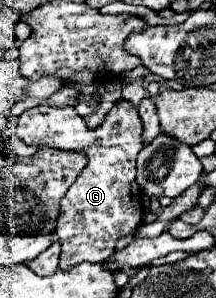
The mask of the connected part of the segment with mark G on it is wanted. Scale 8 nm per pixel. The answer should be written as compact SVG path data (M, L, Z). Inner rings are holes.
M121 99L113 105L113 109L105 115L103 123L97 125L95 129L87 127L85 117L77 115L75 107L49 107L49 105L39 105L33 107L29 111L25 111L19 117L19 139L25 145L33 145L33 147L55 147L55 149L63 149L63 151L81 151L87 157L87 165L85 169L79 173L77 181L69 187L69 191L65 193L65 197L61 199L61 207L59 207L59 217L57 217L57 225L55 225L55 235L59 237L61 243L61 257L59 257L59 269L67 269L73 267L81 261L107 261L109 255L115 249L115 241L123 235L135 233L137 225L143 219L143 193L139 189L139 185L135 183L135 159L137 153L143 149L143 121L137 113L137 109Z

